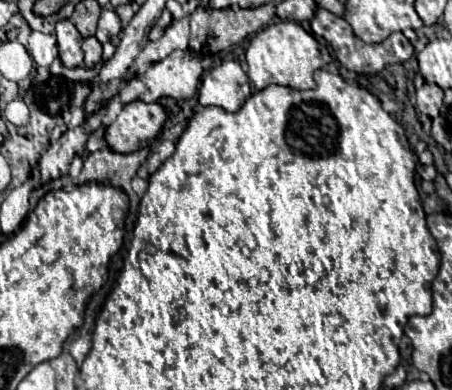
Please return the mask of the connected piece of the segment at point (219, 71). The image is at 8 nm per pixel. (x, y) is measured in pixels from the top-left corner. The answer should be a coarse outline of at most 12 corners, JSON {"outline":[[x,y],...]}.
{"outline":[[238,61],[212,67],[198,105],[238,111],[252,85]]}

